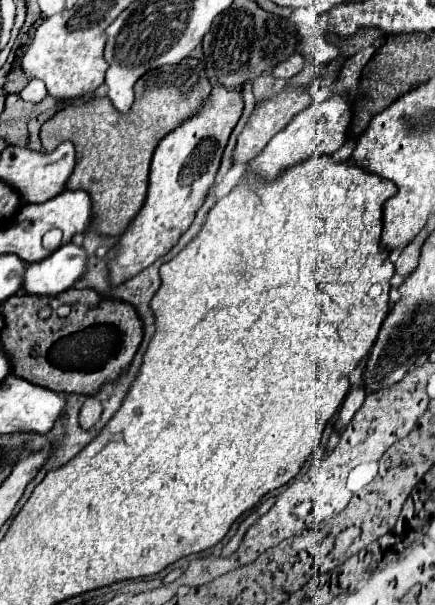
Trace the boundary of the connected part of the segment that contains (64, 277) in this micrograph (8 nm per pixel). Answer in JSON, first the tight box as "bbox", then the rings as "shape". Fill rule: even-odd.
{"bbox":[24,243,86,295],"shape":[[[74,243],[52,251],[46,259],[30,263],[24,271],[24,291],[28,295],[58,295],[84,275],[86,253]]]}

